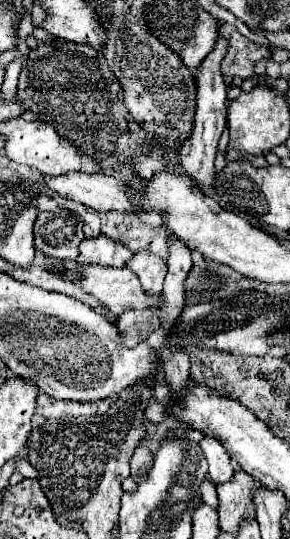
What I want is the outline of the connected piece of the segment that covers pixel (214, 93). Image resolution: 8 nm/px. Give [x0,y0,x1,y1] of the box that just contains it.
[180,37,226,187]

